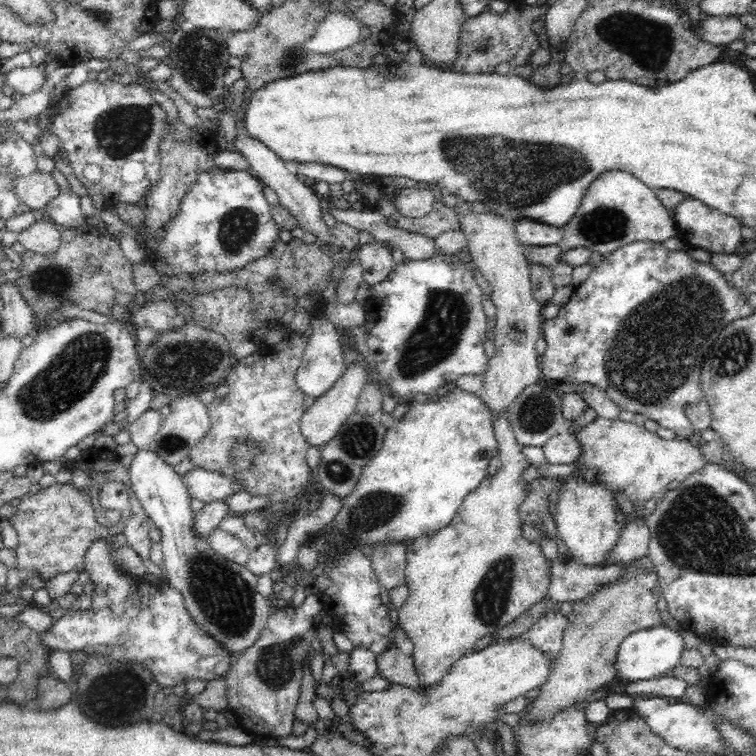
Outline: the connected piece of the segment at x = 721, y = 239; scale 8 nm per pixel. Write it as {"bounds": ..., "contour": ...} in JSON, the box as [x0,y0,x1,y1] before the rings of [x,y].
{"bounds":[673,198,742,253],"contour":[[[686,198],[673,209],[673,217],[677,222],[677,234],[688,248],[702,248],[710,253],[737,253],[741,250],[742,239],[741,222],[734,216],[722,214],[719,210],[710,208],[707,204],[694,198]]]}

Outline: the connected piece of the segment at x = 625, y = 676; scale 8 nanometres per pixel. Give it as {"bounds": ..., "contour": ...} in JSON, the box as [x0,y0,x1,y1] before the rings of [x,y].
{"bounds":[617,624,686,682],"contour":[[[665,624],[637,630],[629,634],[617,650],[617,680],[618,682],[638,682],[669,675],[673,668],[681,664],[684,650],[686,648],[680,633]]]}

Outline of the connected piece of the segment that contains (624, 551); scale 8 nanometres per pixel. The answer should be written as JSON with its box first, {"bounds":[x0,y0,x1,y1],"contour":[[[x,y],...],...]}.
{"bounds":[603,517,650,565],"contour":[[[632,517],[624,522],[620,538],[612,550],[609,560],[603,565],[630,563],[649,555],[650,530],[643,517]]]}

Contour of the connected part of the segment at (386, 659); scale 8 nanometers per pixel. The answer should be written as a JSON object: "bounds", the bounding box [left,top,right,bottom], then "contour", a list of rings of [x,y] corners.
{"bounds":[377,643,423,690],"contour":[[[395,643],[377,656],[377,674],[391,684],[409,686],[415,690],[423,690],[414,668],[414,657],[405,654]]]}

